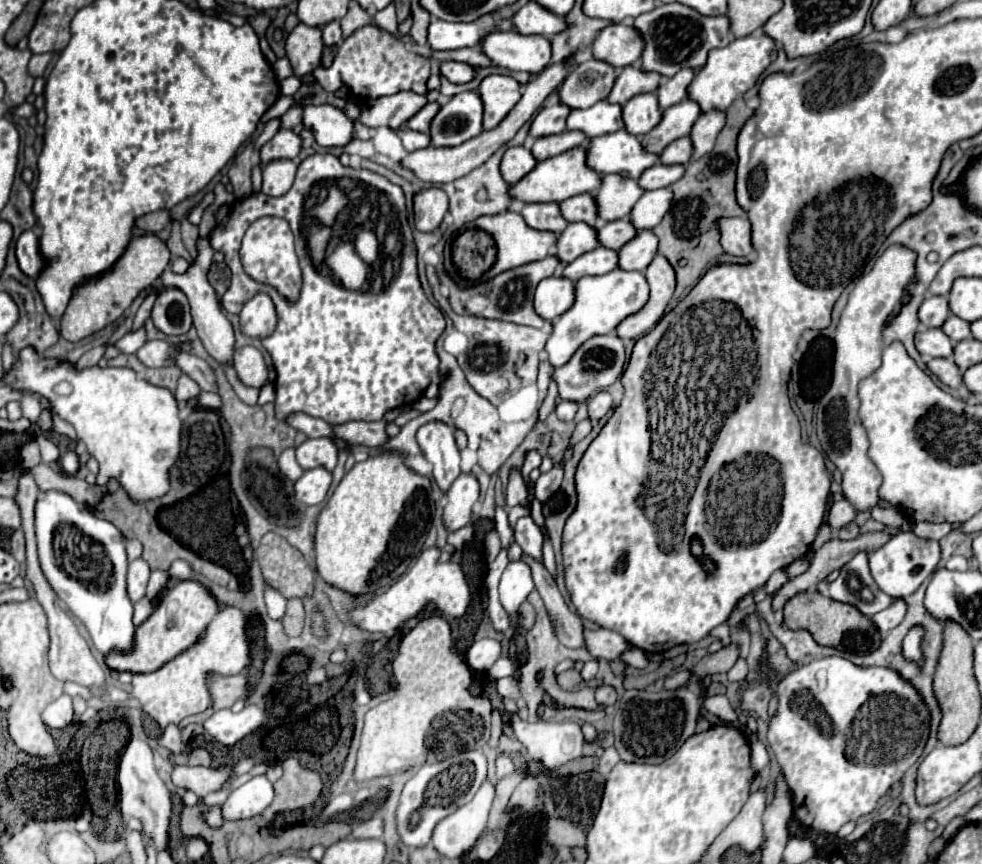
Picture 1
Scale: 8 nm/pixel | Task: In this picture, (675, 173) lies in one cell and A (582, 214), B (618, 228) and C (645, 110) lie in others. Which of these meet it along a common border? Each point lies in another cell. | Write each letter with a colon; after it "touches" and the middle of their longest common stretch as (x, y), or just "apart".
A: apart
B: apart
C: apart

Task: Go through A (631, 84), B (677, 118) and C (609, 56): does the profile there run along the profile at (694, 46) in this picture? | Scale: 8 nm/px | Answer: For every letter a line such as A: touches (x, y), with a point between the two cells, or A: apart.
A: touches (650, 70)
B: apart
C: touches (642, 37)

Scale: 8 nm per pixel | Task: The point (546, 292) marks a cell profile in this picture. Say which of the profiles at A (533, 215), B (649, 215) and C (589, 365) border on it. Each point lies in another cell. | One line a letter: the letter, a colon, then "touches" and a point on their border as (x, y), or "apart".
A: apart
B: apart
C: apart

